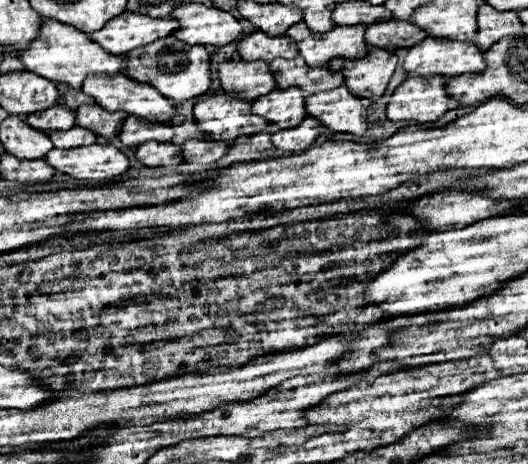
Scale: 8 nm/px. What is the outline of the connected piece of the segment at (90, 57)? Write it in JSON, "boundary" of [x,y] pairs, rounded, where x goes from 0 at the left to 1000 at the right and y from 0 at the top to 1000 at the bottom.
{"boundary":[[[80,43],[72,78],[53,95],[53,103],[38,108],[38,129],[53,155],[64,155],[72,164],[83,164],[98,177],[125,177],[136,190],[152,190],[155,172],[167,159],[220,159],[231,151],[239,121],[212,121],[197,112],[182,91],[163,82],[159,69],[114,52],[110,43]]]}

